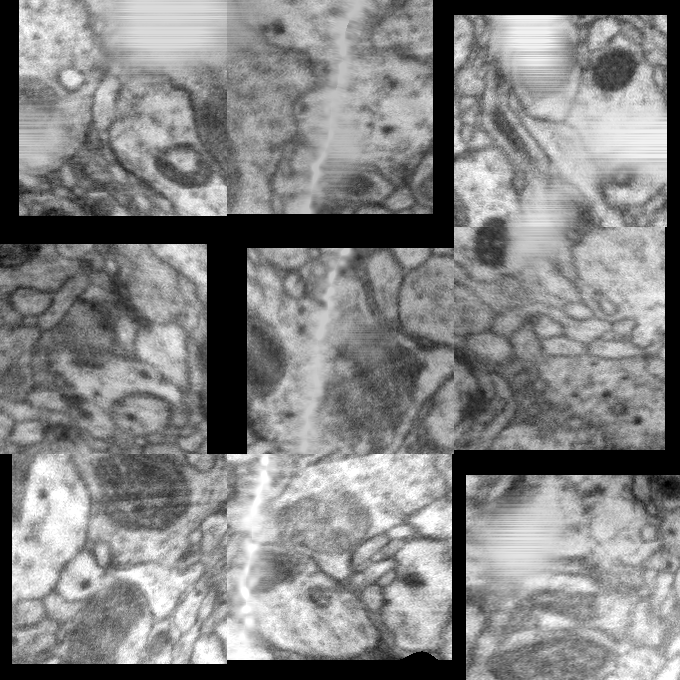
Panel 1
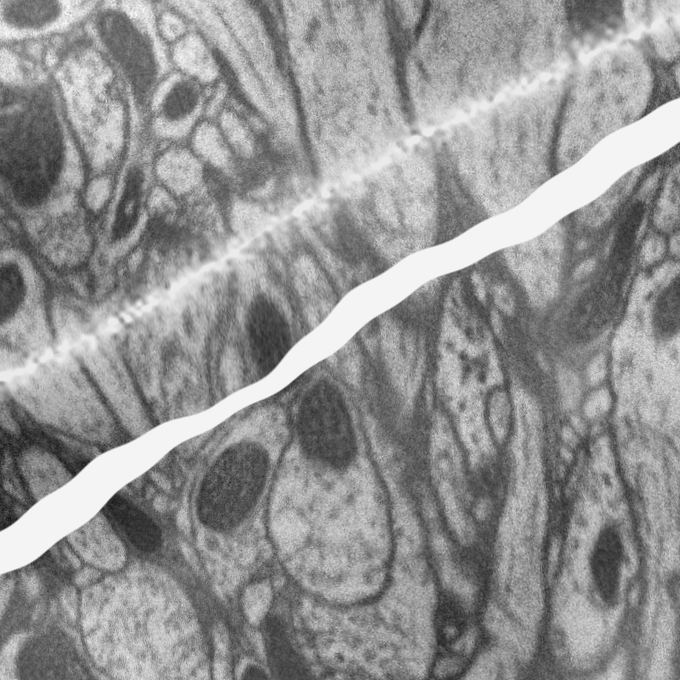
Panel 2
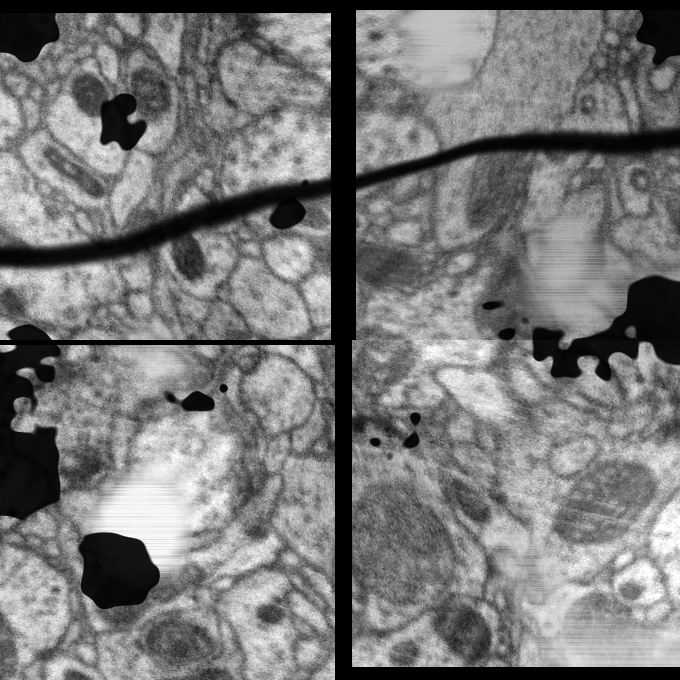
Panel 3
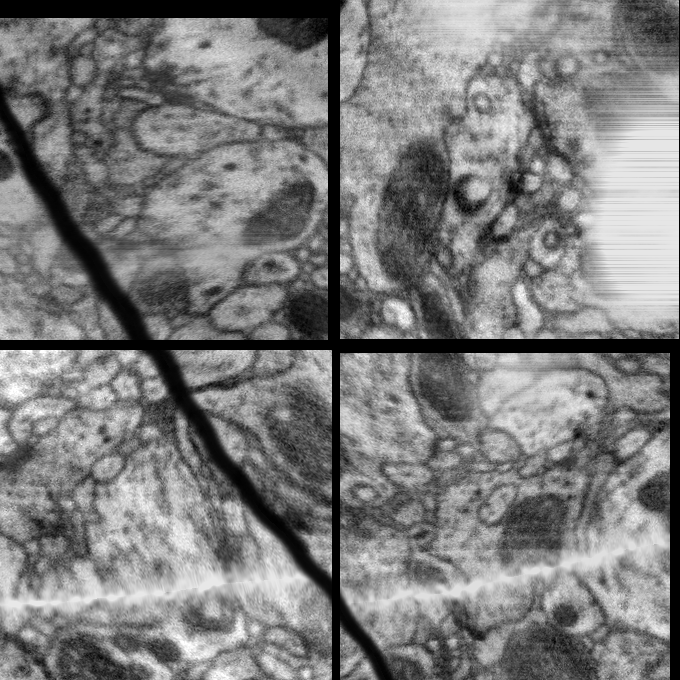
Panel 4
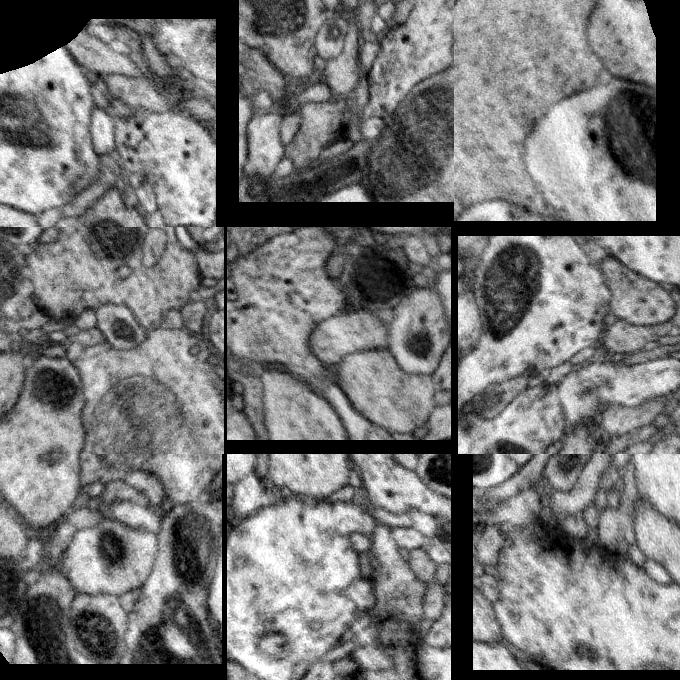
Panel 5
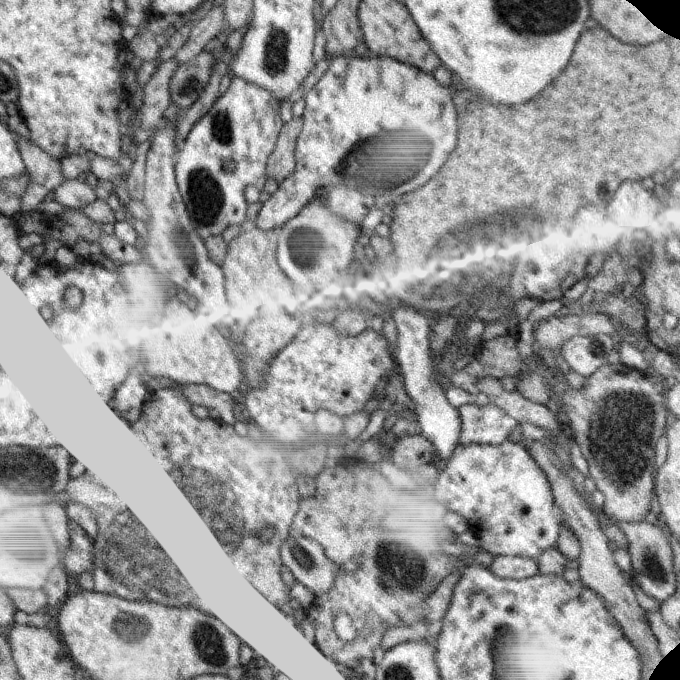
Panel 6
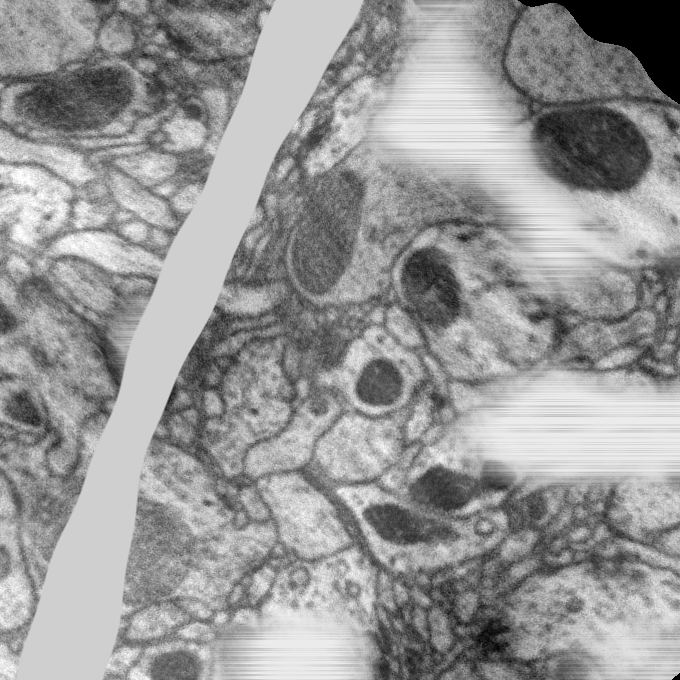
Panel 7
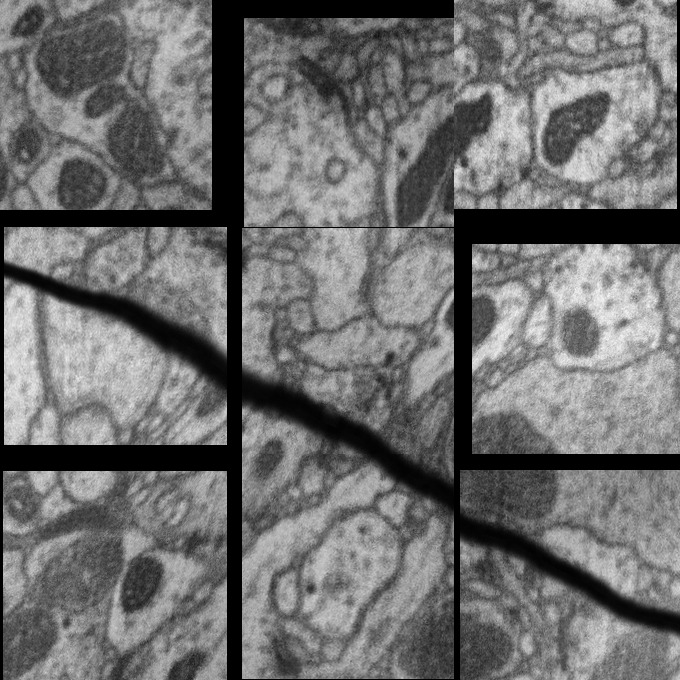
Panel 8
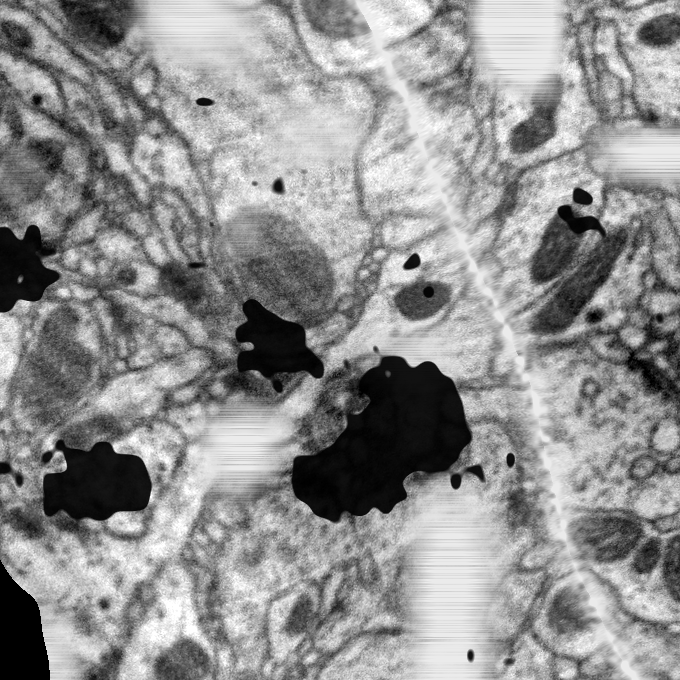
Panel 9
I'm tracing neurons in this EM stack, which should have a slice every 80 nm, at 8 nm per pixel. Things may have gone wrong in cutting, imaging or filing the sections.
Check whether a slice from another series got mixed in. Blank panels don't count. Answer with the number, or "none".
2

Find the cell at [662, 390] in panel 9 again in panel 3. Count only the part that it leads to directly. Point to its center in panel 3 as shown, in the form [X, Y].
[186, 479]

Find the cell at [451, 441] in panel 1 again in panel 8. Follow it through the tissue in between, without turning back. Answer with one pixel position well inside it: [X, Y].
[335, 254]

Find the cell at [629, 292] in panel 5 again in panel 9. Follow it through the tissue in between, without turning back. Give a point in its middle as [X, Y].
[441, 50]

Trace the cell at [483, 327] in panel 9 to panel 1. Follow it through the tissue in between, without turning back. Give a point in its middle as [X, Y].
[444, 304]

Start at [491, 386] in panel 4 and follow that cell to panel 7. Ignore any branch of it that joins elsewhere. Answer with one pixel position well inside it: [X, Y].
[91, 214]

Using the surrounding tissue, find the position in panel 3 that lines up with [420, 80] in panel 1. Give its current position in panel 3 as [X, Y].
[258, 145]

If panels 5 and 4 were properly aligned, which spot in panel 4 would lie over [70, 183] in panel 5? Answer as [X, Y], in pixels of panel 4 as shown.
[601, 509]

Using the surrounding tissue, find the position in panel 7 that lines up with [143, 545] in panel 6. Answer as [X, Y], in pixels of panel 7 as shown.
[146, 561]

